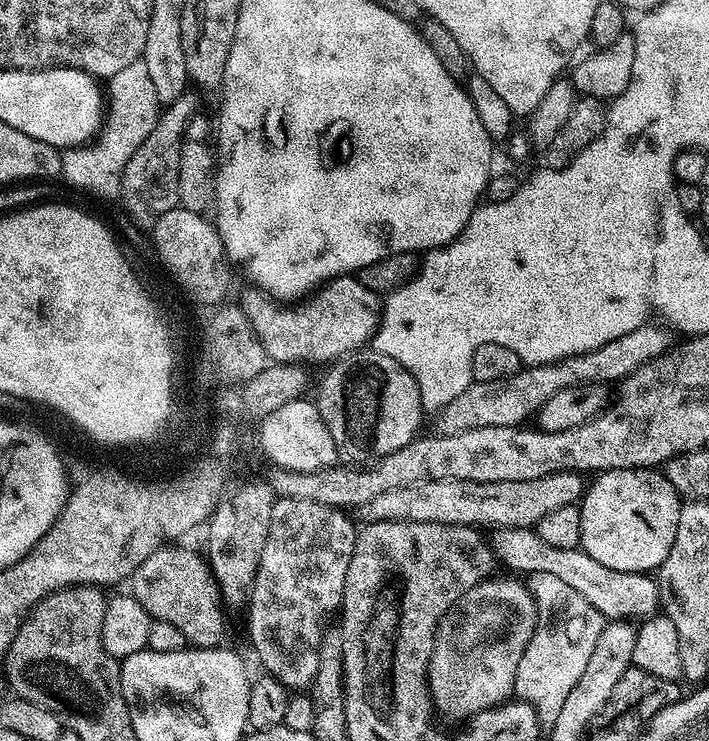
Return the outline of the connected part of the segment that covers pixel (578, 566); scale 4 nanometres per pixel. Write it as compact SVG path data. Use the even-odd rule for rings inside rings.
M496 528L490 536L493 557L509 568L509 573L531 574L533 576L553 576L566 582L573 590L578 590L609 621L631 621L633 618L647 618L657 611L660 602L660 589L651 575L643 572L623 572L610 570L602 562L594 562L590 554L580 548L561 550L559 546L549 546L542 542L537 532L530 528Z

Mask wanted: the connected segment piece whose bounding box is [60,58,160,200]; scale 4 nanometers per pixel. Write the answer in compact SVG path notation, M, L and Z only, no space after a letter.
M138 59L118 71L106 84L106 115L99 134L85 145L76 145L61 153L61 177L70 185L106 200L120 196L121 174L126 162L159 120L160 103L144 60Z

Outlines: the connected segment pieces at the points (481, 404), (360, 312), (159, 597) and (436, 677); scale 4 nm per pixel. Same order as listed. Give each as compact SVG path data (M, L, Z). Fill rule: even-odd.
M643 324L630 334L624 334L614 342L608 342L606 346L600 347L597 351L587 352L586 355L572 356L556 364L531 365L521 369L515 376L502 378L501 381L473 381L470 387L443 409L441 429L449 433L482 429L485 426L517 427L525 421L524 418L530 415L533 417L559 389L576 384L610 384L613 383L612 380L623 381L642 365L648 364L673 347L671 332L664 328L659 329L655 324Z
M355 275L329 281L315 293L314 300L309 299L309 304L297 312L290 306L278 306L277 301L259 289L251 286L245 289L238 299L239 308L246 314L265 357L273 364L331 365L361 351L381 324L381 297L362 286Z
M165 546L154 550L142 566L136 568L136 573L130 577L131 595L136 597L142 606L151 614L153 620L170 622L182 630L185 641L194 648L215 648L221 643L224 636L224 612L225 605L220 598L220 585L216 582L216 577L212 575L207 559L200 556L192 548L176 548L180 546Z
M489 578L482 581L481 584L474 586L466 595L463 596L444 615L440 624L436 627L436 645L430 654L428 662L428 694L432 699L432 707L437 713L440 712L444 716L453 716L456 720L461 722L467 721L469 718L476 716L480 712L486 712L491 708L498 708L501 704L505 703L515 693L516 690L516 675L518 674L518 662L522 662L522 654L528 645L528 637L530 635L530 621L536 614L536 602L532 598L532 593L528 591L527 583L518 581L516 578L508 578L512 580L496 580L497 578Z

